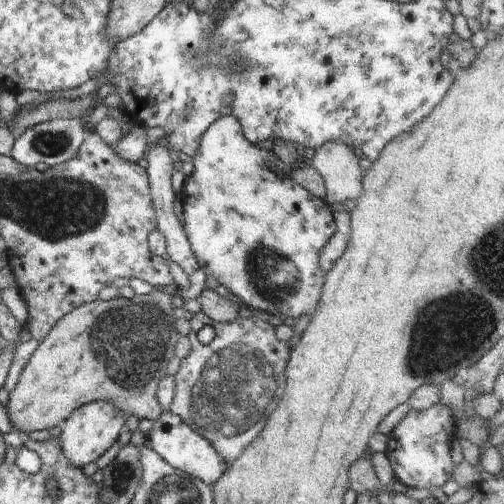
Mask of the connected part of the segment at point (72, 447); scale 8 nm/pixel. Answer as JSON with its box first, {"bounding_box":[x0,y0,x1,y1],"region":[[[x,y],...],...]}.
{"bounding_box":[59,401,126,467],"region":[[[105,401],[86,404],[74,410],[65,421],[59,435],[59,446],[62,455],[74,467],[84,467],[97,461],[116,442],[125,426],[126,416],[117,407]]]}

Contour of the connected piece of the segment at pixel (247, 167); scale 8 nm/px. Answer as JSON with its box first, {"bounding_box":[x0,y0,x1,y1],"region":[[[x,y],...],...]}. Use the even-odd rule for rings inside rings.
{"bounding_box":[179,115,335,319],"region":[[[225,115],[218,118],[205,131],[201,137],[197,154],[192,157],[192,164],[196,170],[187,176],[179,197],[184,208],[184,225],[190,247],[200,264],[200,269],[206,273],[206,277],[212,276],[220,285],[220,290],[232,297],[243,306],[252,307],[261,311],[267,311],[277,315],[284,315],[298,319],[304,314],[312,314],[319,300],[321,299],[321,291],[323,290],[325,273],[319,268],[319,257],[322,248],[330,241],[335,234],[335,221],[333,218],[333,210],[326,201],[314,198],[302,186],[299,186],[292,178],[292,168],[290,165],[282,163],[272,152],[262,150],[256,145],[250,144],[243,136],[241,124],[231,115]]]}

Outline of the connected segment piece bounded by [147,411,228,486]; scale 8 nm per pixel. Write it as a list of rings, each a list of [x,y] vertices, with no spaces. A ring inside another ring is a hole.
[[[162,411],[159,418],[154,422],[147,438],[147,445],[161,460],[169,466],[182,470],[189,476],[198,478],[206,485],[212,485],[222,477],[228,464],[224,463],[217,450],[211,446],[209,441],[198,435],[188,424],[169,411]]]

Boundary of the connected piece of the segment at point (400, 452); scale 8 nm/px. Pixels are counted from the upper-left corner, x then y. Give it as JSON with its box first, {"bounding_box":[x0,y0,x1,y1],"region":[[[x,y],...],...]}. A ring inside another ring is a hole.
{"bounding_box":[385,402,456,488],"region":[[[440,402],[429,410],[410,411],[389,434],[385,451],[397,481],[410,488],[441,488],[453,476],[451,444],[456,431],[456,421],[450,410]]]}

